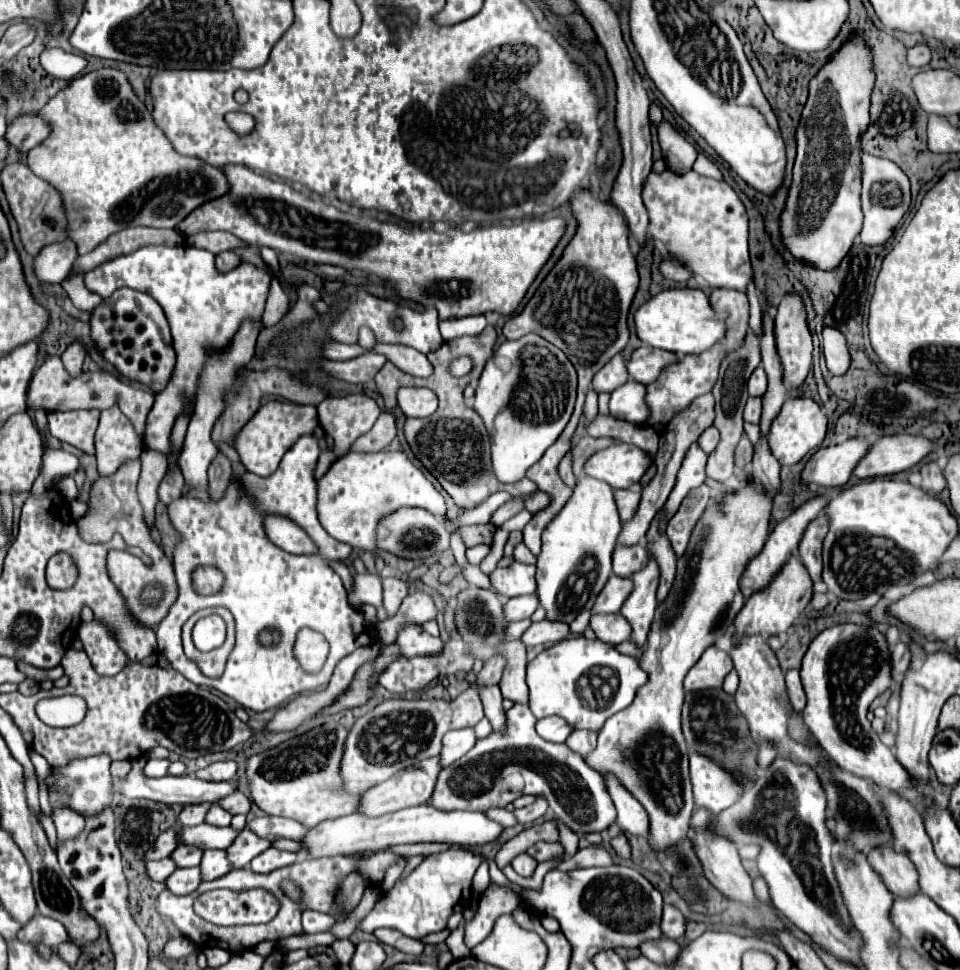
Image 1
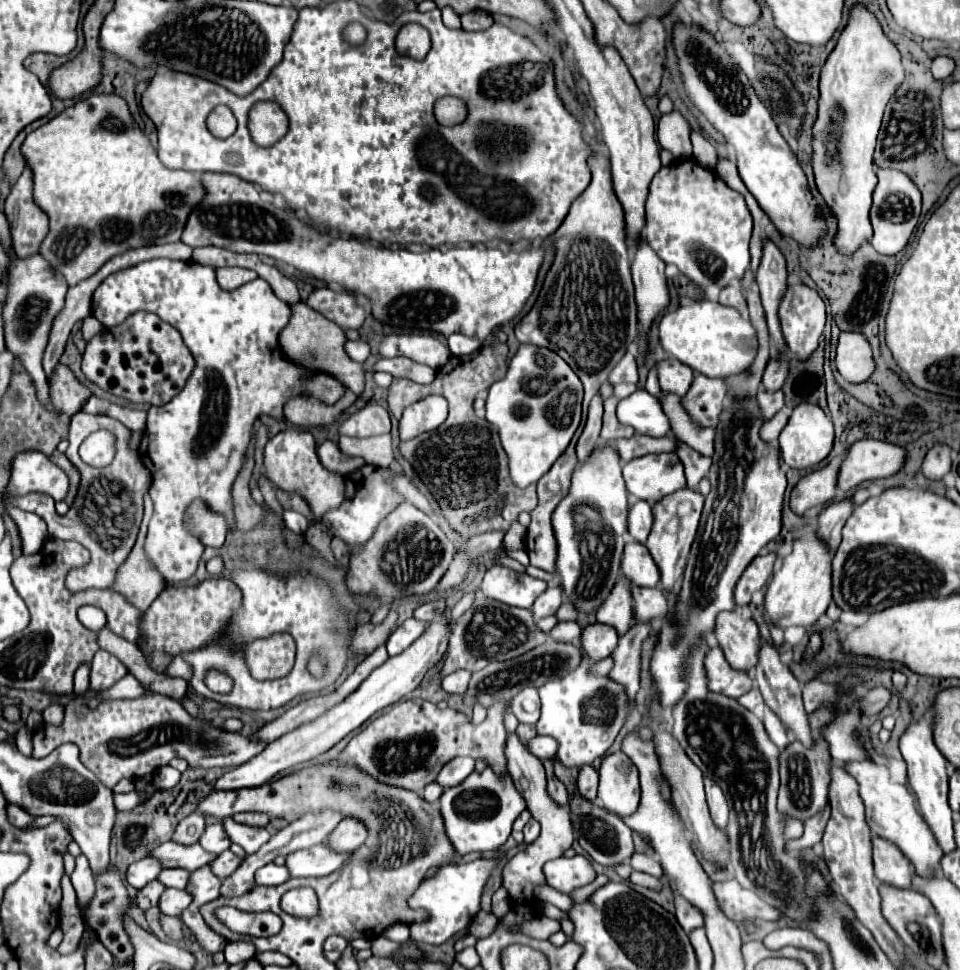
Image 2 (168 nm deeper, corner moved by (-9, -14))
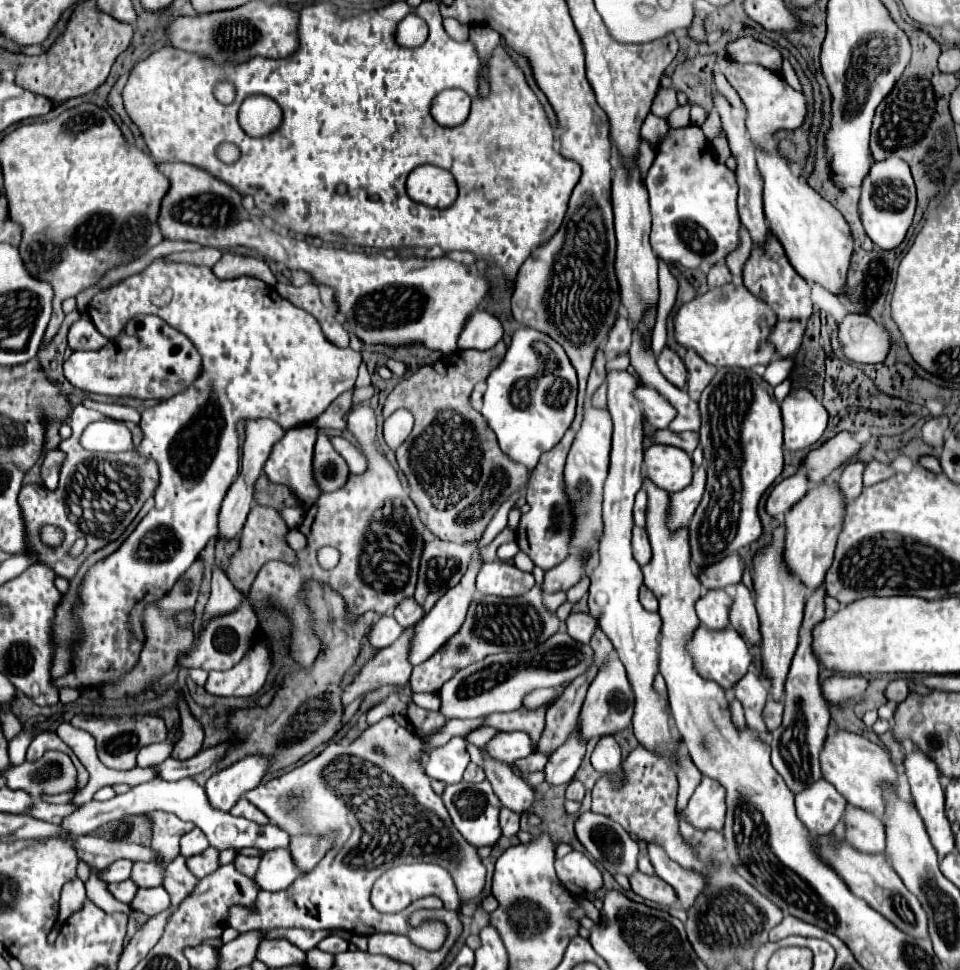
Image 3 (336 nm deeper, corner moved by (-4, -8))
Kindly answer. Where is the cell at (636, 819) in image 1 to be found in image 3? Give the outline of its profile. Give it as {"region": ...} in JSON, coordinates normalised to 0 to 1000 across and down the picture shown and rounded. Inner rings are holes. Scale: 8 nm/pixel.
{"region":[[[630,758],[624,762],[622,770],[618,772],[616,787],[628,799],[647,801],[647,772],[639,758]]]}

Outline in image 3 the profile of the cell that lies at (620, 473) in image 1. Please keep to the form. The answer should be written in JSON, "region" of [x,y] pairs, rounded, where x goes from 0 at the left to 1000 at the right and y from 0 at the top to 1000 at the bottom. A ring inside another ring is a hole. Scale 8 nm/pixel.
{"region":[[[678,459],[672,463],[670,488],[686,502],[697,508],[714,504],[722,494],[722,475],[720,471],[697,459]]]}

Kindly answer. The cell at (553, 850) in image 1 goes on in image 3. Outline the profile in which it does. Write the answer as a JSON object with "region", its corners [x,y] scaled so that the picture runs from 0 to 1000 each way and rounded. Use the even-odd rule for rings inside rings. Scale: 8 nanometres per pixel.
{"region":[[[595,877],[586,886],[578,888],[578,898],[593,921],[622,921],[628,914],[626,898],[603,877]]]}

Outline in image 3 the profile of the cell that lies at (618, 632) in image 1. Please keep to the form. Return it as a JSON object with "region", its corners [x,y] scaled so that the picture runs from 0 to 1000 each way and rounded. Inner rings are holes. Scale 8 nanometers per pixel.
{"region":[[[595,632],[589,640],[591,644],[591,653],[599,659],[599,661],[605,661],[605,663],[614,663],[620,646],[622,646],[622,640],[614,634],[614,632]]]}

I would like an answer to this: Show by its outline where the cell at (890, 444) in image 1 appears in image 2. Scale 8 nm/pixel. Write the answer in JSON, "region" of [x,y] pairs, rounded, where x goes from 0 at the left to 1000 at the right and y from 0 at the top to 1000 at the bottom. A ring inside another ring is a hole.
{"region":[[[896,453],[885,461],[883,471],[877,477],[873,510],[883,510],[900,496],[931,492],[942,484],[944,475],[946,467],[938,459],[913,453]]]}

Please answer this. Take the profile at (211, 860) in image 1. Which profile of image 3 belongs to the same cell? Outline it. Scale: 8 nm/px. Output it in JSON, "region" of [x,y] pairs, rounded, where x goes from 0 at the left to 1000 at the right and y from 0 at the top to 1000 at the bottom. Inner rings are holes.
{"region":[[[184,881],[172,894],[172,906],[170,906],[170,914],[178,925],[178,933],[186,935],[189,929],[203,916],[203,912],[205,912],[205,906],[193,894],[193,884]]]}

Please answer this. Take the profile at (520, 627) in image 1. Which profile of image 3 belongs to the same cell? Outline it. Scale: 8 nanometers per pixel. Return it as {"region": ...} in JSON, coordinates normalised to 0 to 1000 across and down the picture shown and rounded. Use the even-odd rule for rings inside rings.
{"region":[[[580,609],[580,611],[568,611],[566,613],[566,620],[568,620],[568,624],[570,624],[570,628],[574,628],[574,630],[578,630],[586,620],[591,618],[591,611],[589,609]]]}

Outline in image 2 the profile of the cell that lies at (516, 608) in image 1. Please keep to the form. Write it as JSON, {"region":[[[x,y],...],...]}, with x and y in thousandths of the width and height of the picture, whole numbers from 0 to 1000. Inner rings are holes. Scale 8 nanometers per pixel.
{"region":[[[573,603],[565,615],[560,615],[554,624],[556,638],[565,638],[571,634],[577,634],[579,628],[585,624],[585,609],[581,609],[581,603]]]}

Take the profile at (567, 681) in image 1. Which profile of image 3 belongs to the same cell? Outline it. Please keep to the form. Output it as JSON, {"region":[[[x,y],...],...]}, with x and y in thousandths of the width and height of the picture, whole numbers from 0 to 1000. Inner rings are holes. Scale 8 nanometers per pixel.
{"region":[[[597,754],[593,758],[593,764],[589,764],[589,768],[584,768],[584,772],[580,772],[572,787],[568,789],[568,805],[572,809],[591,809],[597,805],[599,795],[603,793],[605,785],[609,778],[609,766],[605,766],[601,754]]]}

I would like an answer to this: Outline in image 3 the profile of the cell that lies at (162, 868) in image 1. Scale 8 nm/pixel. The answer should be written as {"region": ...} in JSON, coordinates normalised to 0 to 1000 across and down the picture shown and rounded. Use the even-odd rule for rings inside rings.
{"region":[[[134,906],[126,908],[126,910],[116,910],[114,921],[118,921],[118,925],[122,925],[122,929],[126,929],[126,931],[134,931],[143,921],[143,912],[139,912],[139,908],[134,908]]]}

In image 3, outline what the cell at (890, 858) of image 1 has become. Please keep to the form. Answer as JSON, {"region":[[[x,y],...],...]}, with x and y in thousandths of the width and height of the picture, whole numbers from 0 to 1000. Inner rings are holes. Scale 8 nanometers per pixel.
{"region":[[[882,832],[878,842],[878,863],[899,879],[922,877],[922,851],[901,834]]]}

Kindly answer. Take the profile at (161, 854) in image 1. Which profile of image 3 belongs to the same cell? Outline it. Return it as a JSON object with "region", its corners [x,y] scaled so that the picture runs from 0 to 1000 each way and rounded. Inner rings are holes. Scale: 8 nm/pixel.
{"region":[[[132,886],[120,888],[120,890],[116,890],[114,894],[105,896],[103,904],[105,904],[105,908],[109,908],[109,910],[126,910],[126,908],[134,906],[134,896],[136,896],[136,892],[139,892],[139,888],[132,888]]]}

